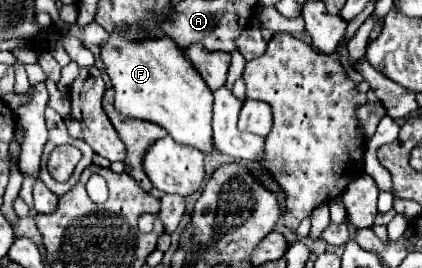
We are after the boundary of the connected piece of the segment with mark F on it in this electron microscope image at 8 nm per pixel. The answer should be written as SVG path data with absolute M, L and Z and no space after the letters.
M114 30L108 34L108 40L100 44L100 60L104 62L104 70L112 80L114 88L114 108L130 118L150 120L162 126L176 142L198 148L200 152L212 150L212 92L208 90L202 76L192 66L190 58L172 38L144 38L144 40L128 40L122 30Z

